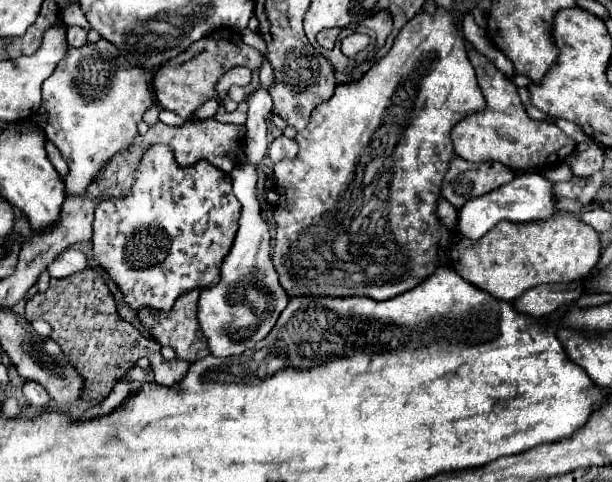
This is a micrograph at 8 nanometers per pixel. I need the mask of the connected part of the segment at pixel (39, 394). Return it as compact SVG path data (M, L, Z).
M26 381L24 397L26 397L26 401L30 405L36 405L36 407L42 407L42 405L46 405L50 401L48 391L40 383L36 383L36 381Z

